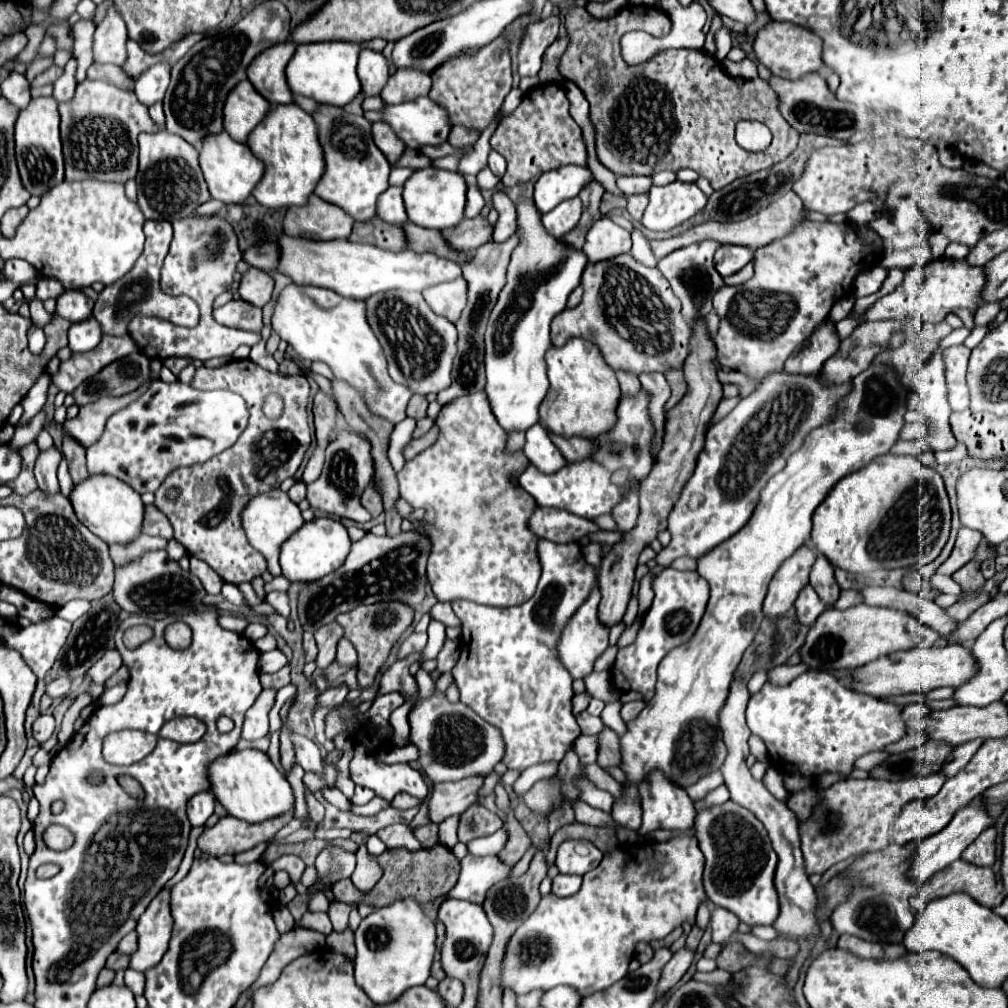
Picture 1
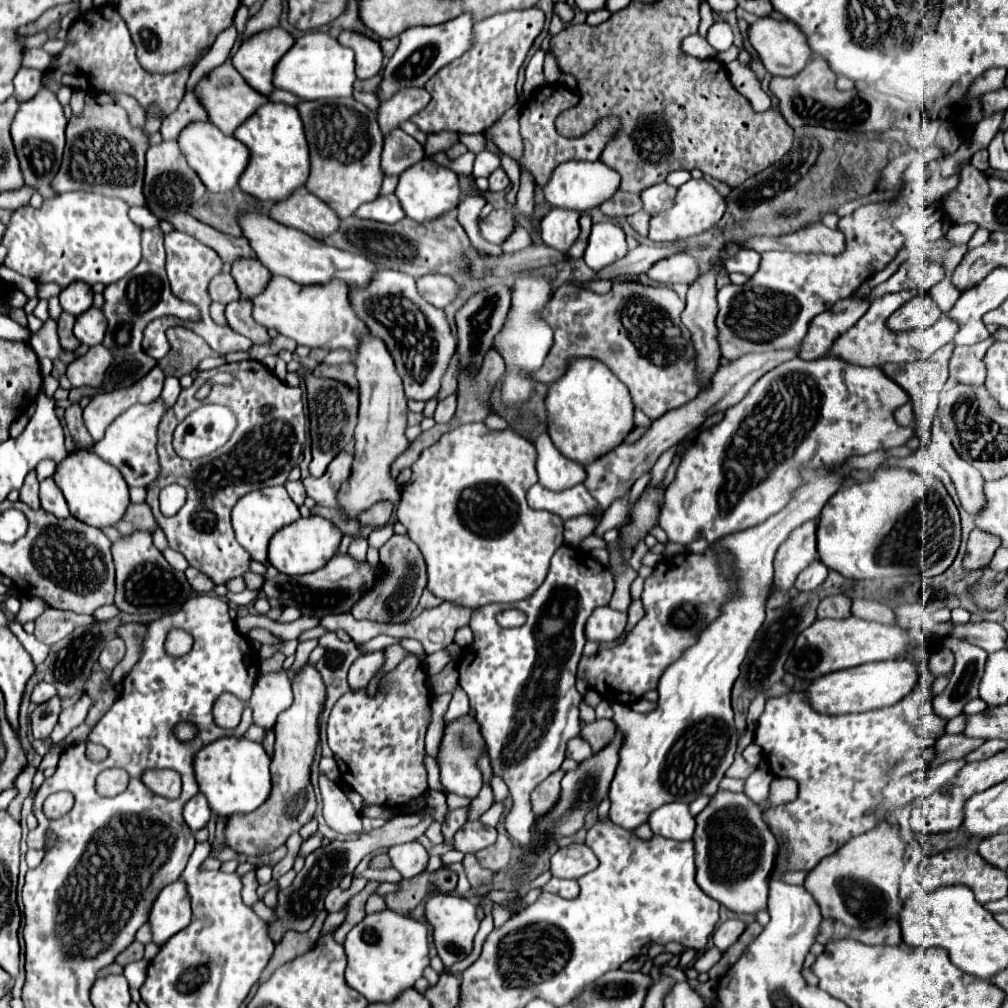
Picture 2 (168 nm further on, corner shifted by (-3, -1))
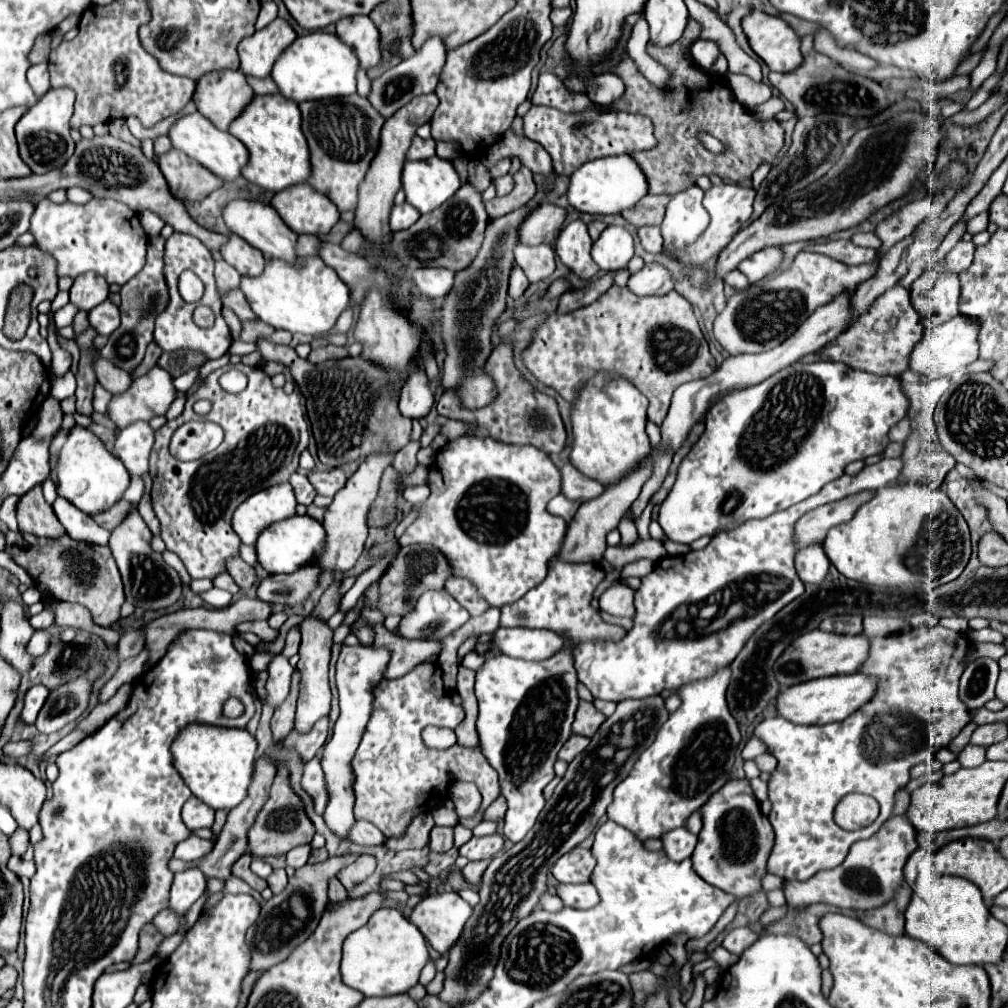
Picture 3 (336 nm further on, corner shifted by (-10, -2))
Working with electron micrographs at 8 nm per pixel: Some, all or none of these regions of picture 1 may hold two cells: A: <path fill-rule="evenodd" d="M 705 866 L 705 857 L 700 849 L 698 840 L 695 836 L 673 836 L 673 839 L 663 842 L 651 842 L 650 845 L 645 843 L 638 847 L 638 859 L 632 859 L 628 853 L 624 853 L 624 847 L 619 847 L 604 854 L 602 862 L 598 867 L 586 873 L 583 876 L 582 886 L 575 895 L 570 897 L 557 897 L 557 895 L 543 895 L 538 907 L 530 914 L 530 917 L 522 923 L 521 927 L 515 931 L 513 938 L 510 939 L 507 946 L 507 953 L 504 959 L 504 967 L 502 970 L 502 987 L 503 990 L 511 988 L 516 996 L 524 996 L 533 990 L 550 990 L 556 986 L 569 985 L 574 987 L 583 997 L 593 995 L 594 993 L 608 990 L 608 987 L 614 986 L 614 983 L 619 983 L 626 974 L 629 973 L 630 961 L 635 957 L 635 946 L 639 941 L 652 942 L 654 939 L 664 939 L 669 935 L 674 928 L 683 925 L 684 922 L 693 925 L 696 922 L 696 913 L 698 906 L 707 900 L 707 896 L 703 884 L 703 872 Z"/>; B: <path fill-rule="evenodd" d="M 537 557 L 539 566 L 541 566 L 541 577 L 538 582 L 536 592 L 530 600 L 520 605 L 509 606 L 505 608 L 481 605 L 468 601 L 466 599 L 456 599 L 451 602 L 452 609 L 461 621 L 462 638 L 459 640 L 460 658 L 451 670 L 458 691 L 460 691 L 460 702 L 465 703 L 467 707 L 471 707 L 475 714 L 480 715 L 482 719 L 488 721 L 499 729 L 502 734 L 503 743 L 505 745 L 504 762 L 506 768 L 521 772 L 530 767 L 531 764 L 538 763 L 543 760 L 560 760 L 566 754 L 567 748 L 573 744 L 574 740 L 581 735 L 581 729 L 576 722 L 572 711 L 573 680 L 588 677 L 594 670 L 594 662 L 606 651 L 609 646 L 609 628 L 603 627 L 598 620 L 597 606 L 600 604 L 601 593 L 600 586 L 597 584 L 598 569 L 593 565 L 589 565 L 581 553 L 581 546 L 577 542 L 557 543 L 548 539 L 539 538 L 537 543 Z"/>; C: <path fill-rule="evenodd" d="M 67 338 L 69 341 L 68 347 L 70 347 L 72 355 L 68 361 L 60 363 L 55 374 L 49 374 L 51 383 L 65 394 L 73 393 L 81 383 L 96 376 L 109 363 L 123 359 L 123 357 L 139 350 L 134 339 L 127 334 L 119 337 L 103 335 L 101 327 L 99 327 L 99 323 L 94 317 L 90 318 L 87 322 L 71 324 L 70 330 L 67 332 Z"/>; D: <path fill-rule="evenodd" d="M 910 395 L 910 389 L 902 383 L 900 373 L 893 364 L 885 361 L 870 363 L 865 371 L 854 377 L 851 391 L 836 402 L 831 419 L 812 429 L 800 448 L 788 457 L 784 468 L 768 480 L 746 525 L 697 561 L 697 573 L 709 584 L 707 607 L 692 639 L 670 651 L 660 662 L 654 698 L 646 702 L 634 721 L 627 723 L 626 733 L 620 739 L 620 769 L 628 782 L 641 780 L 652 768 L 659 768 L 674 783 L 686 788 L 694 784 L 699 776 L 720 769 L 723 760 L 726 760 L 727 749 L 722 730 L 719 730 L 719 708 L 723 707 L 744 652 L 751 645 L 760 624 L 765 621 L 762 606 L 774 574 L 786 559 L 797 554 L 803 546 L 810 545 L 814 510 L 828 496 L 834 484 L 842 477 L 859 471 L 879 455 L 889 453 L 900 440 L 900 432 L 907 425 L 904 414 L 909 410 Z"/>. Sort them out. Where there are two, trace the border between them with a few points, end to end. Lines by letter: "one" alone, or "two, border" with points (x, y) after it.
A: one
B: two, border (597, 585), (566, 620), (554, 644), (557, 661), (573, 679)
C: two, border (103, 335), (94, 348), (72, 353)
D: one

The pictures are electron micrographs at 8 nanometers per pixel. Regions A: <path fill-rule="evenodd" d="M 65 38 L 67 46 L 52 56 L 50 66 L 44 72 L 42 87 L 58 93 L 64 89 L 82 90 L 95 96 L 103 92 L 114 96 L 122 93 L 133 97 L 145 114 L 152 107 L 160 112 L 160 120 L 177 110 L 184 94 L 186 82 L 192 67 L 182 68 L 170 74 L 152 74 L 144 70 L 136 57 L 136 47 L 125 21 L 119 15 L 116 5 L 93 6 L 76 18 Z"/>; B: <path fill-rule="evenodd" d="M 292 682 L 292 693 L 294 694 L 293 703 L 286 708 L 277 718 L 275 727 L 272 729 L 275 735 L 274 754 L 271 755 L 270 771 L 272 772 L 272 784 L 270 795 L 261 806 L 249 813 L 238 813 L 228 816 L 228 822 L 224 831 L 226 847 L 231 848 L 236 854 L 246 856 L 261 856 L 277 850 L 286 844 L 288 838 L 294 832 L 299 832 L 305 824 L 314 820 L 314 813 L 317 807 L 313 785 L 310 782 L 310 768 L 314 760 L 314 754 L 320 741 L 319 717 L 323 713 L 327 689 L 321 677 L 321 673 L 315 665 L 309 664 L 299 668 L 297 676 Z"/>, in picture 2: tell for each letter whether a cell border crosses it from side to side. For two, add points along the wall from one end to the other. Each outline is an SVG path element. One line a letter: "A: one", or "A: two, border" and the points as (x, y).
A: one
B: one

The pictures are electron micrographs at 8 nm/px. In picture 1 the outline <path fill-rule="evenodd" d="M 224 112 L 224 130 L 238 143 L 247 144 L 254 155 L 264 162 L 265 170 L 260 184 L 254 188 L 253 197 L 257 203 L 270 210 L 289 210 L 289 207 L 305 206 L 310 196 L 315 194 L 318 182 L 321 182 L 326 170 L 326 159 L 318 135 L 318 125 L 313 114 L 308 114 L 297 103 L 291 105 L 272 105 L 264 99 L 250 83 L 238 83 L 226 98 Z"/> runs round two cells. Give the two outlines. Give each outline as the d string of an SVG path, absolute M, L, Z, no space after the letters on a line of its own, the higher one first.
M238 83L226 98L224 112L224 130L238 143L247 144L250 132L269 114L271 102L264 99L250 83Z
M297 103L272 105L269 114L250 132L247 145L265 166L260 184L253 192L257 203L270 210L289 210L289 207L305 206L309 202L326 170L313 114L306 113Z

